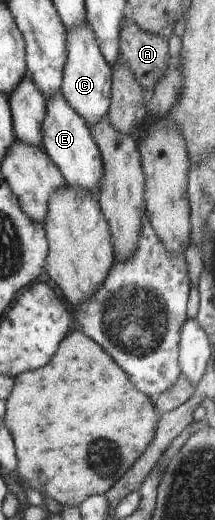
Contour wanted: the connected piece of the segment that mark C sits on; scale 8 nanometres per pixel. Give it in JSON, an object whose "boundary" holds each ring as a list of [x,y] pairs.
{"boundary":[[[88,22],[67,29],[67,62],[63,68],[61,91],[69,104],[89,126],[101,121],[111,106],[111,84],[114,70],[104,57],[99,40]]]}

